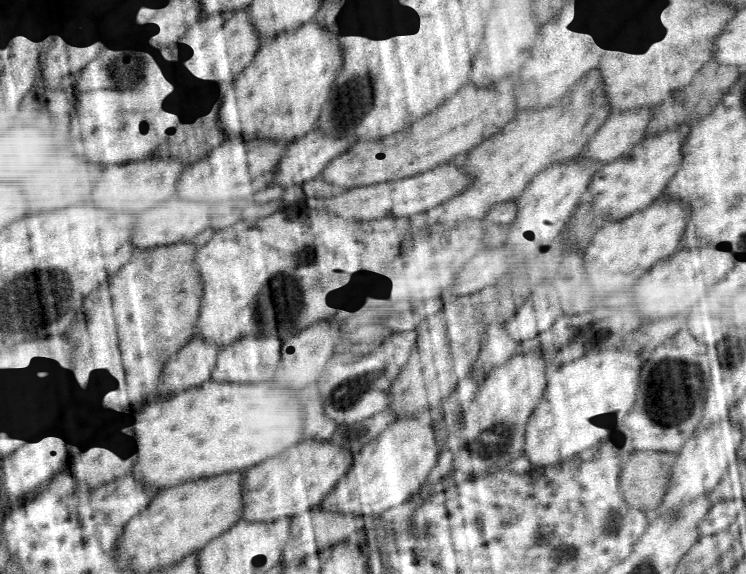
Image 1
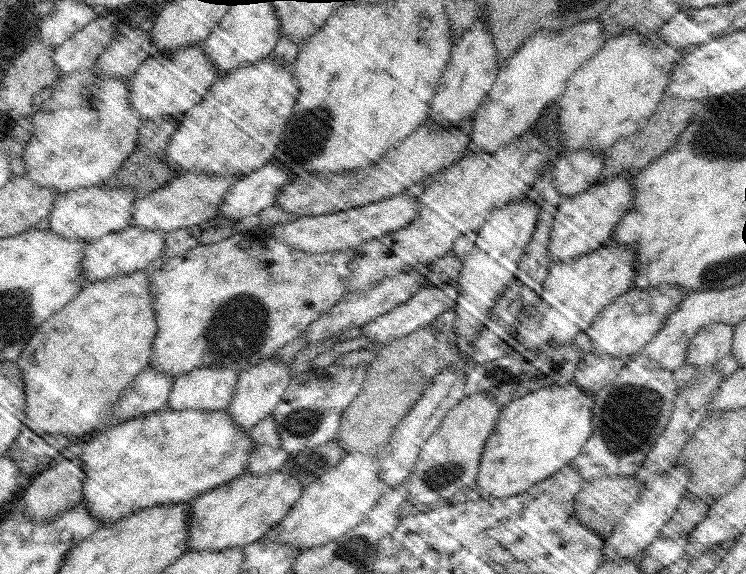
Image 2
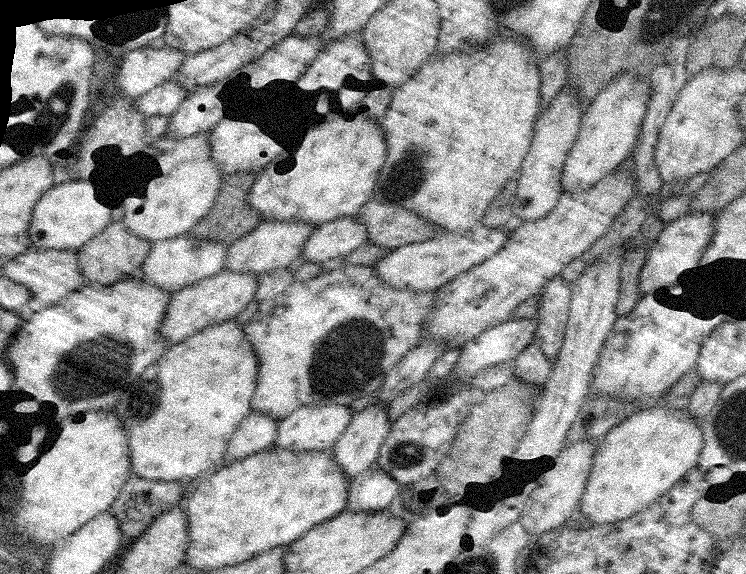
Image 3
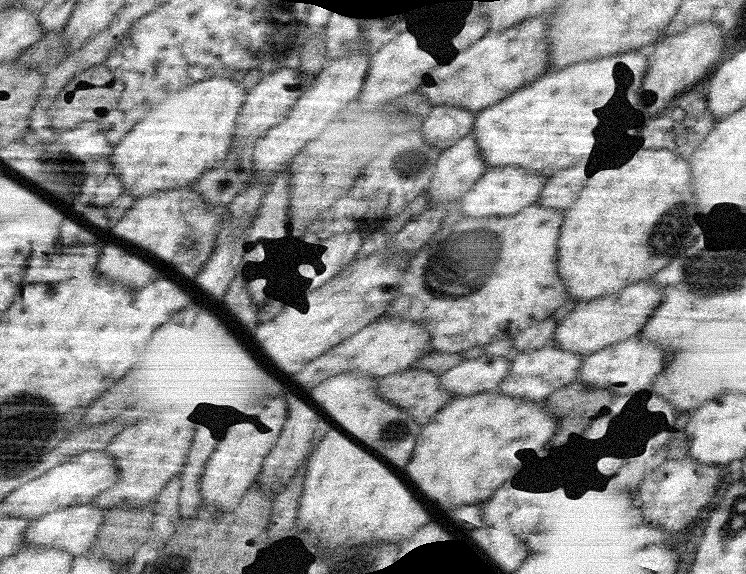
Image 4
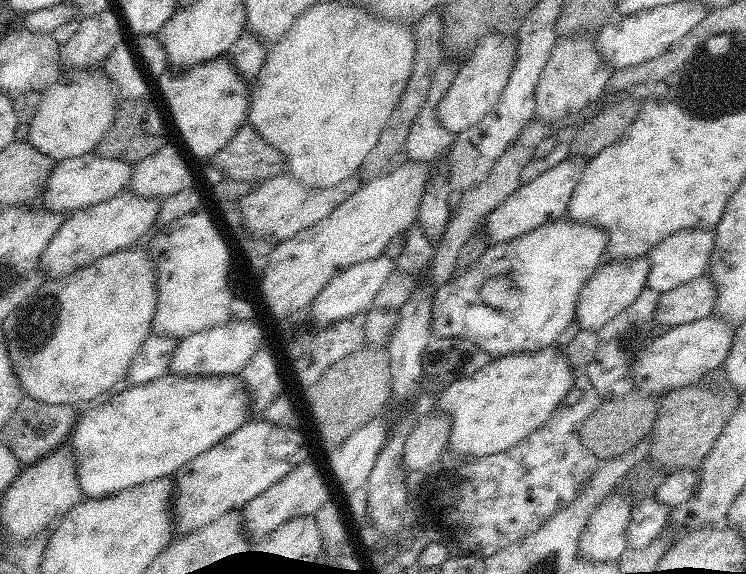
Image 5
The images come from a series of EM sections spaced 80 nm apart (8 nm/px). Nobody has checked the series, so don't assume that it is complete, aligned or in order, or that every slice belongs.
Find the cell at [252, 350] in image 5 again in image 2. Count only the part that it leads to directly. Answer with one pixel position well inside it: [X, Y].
[207, 387]

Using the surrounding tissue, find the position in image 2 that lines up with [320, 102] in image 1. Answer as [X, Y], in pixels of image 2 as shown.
[285, 125]

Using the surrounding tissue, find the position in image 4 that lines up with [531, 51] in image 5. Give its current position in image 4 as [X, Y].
[200, 468]

